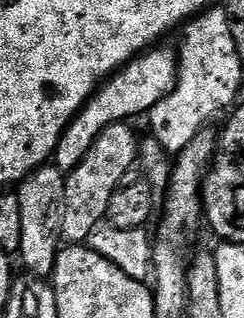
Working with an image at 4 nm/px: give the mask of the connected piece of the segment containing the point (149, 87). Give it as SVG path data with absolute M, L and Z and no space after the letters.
M152 48L127 63L122 70L115 71L100 85L94 96L79 109L79 115L65 128L53 155L53 165L66 176L72 174L81 160L93 148L93 144L115 122L127 122L138 114L146 115L159 100L173 92L178 80L179 63L174 49Z

